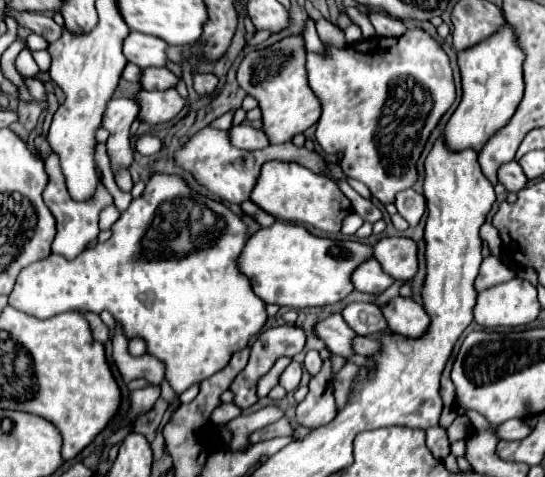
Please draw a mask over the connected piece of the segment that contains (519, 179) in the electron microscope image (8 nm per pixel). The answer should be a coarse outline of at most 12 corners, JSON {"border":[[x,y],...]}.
{"border":[[515,160],[497,170],[507,192],[519,192],[527,176]]}

